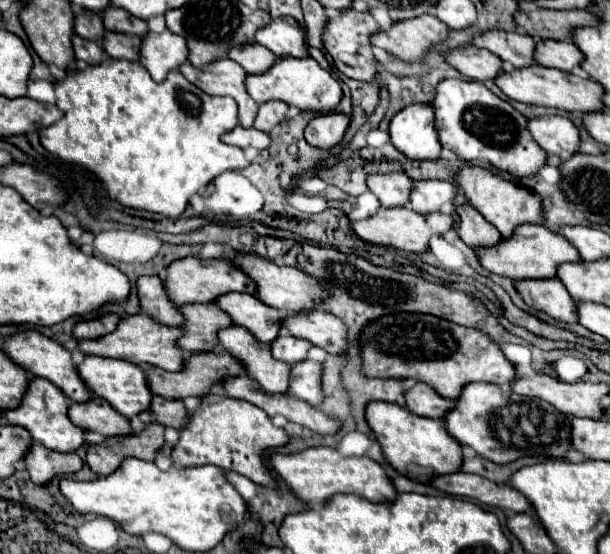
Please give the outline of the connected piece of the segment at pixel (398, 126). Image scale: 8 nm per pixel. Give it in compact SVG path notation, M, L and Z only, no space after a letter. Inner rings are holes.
M408 105L390 121L390 141L408 159L440 159L442 145L436 137L430 105Z

